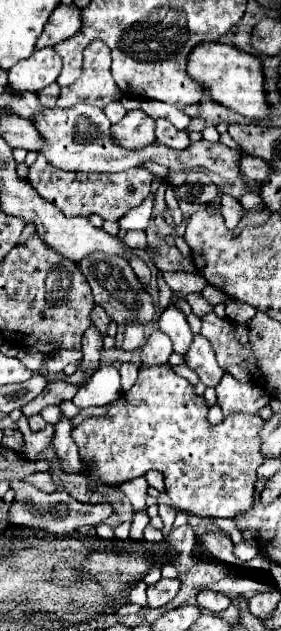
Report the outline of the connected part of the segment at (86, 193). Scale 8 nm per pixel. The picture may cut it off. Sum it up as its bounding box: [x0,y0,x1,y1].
[27,156,153,222]

